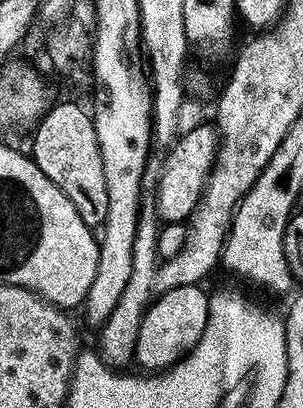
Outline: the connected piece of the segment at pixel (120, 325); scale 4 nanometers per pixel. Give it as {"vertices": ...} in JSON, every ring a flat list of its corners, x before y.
{"vertices":[[142,217,139,221,138,232,136,233,135,251,132,253,132,265,134,272,130,274,128,285,124,285,124,293,116,305,116,309,108,317,108,321,101,328,98,335,97,346,100,348,103,363,111,369,126,369,134,363,134,346,140,333,142,317,146,314,147,308,151,306,155,298,154,278,158,272,160,256,158,254,158,232,159,224,148,217]]}

